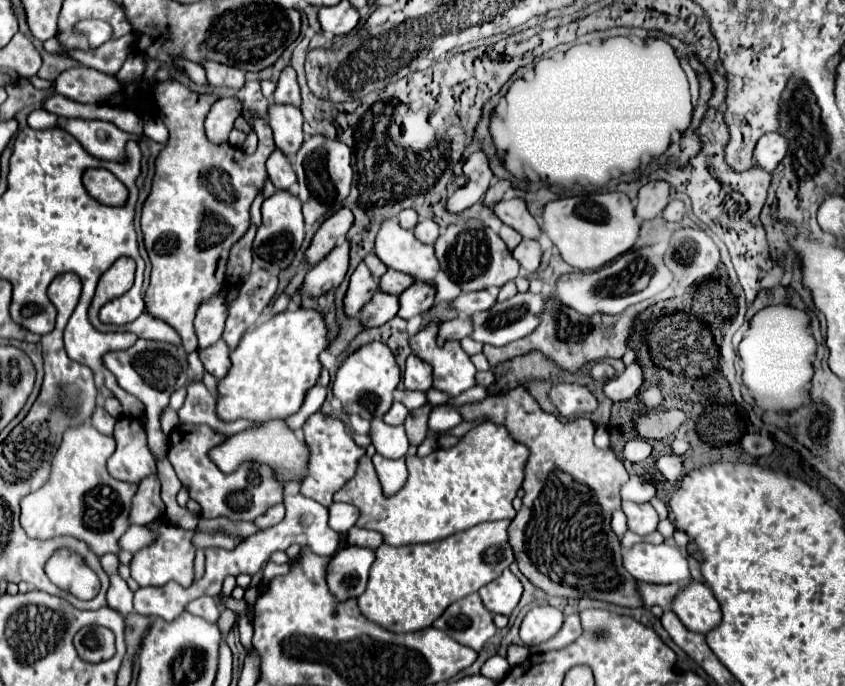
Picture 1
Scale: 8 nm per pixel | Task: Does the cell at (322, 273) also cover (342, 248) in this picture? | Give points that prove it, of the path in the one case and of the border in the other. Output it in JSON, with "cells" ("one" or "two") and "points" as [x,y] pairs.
{"cells":"one","points":[[340,267]]}

